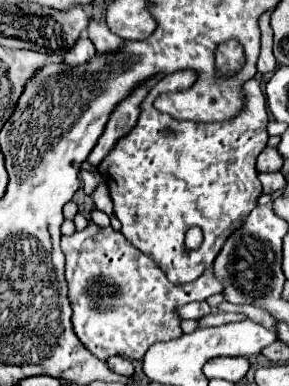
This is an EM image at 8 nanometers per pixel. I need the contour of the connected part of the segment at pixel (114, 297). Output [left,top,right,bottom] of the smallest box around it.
[61,223,223,361]

